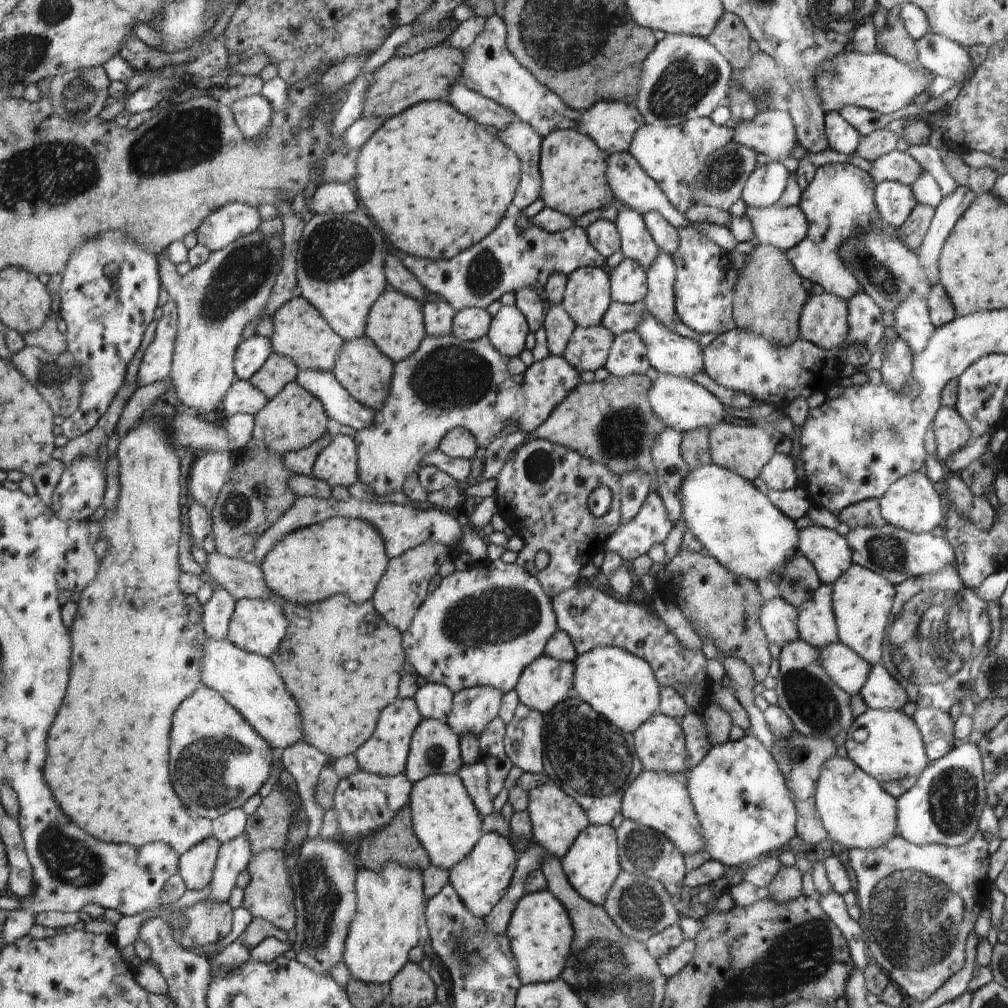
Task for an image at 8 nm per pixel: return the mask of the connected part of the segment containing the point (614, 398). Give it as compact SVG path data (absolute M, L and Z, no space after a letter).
M608 375L603 381L595 380L590 384L580 382L531 436L564 445L584 458L607 466L618 478L632 471L648 473L651 478L650 492L658 493L657 468L652 450L667 424L651 407L651 388L652 382L646 375Z

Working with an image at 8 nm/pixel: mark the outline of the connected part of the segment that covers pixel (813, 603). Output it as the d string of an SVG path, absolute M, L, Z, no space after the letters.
M821 584L797 613L799 638L814 648L840 644L834 611L833 585Z

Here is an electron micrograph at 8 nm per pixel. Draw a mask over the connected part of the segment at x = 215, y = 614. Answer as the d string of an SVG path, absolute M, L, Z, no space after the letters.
M226 588L213 593L205 605L205 624L210 639L229 639L237 602L236 597Z

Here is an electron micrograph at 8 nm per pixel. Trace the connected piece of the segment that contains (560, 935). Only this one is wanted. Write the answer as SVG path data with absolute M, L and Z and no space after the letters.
M548 890L526 893L515 906L506 933L508 940L510 940L512 955L519 962L519 977L522 984L545 983L555 981L562 976L567 966L569 955L571 954L575 929L567 909L553 893Z

